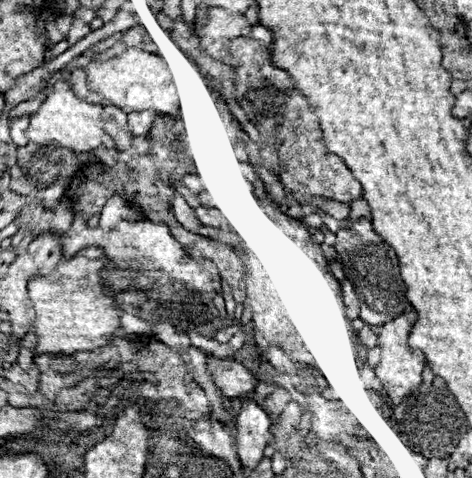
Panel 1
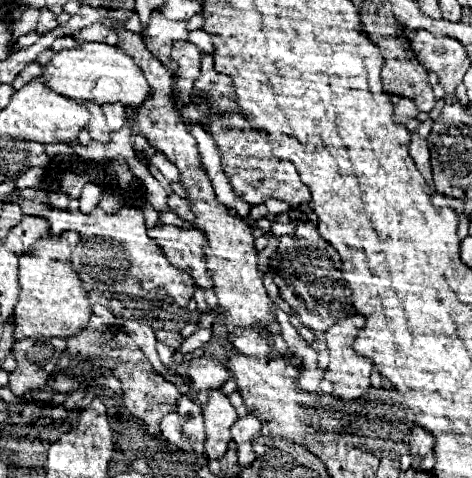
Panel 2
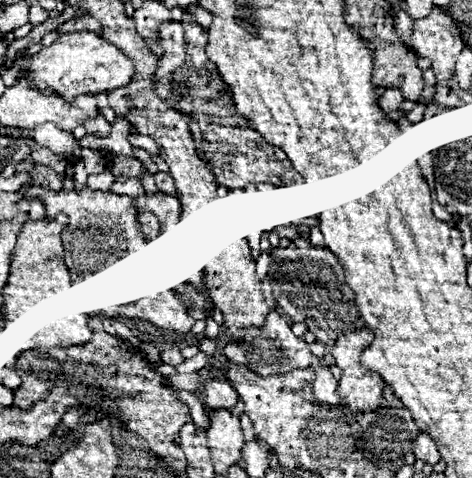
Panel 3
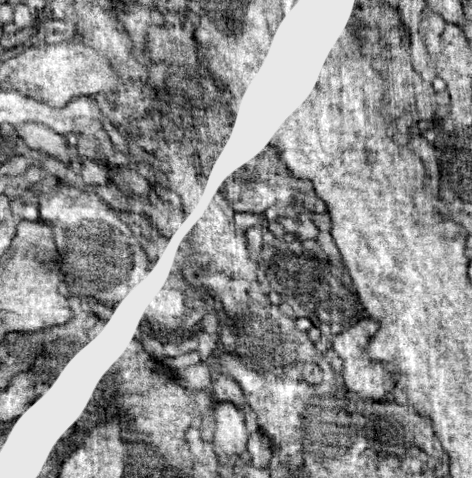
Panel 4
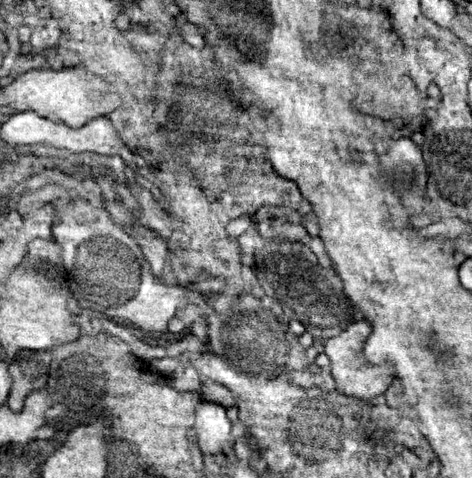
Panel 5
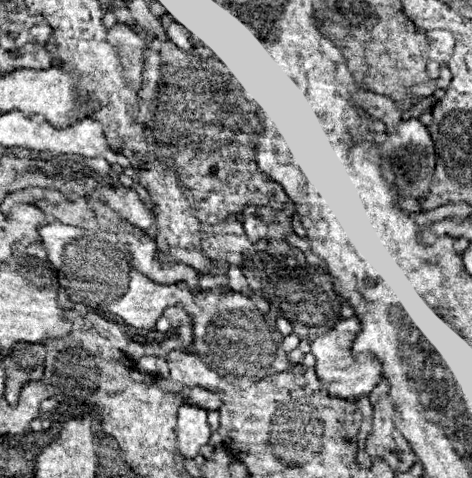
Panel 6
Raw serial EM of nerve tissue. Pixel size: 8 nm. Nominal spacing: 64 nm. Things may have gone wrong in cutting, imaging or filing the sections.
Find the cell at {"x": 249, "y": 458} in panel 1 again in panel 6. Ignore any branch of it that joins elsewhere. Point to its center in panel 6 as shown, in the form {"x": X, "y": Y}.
{"x": 191, "y": 430}

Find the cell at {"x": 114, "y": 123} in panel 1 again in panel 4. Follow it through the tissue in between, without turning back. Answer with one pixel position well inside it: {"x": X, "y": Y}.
{"x": 95, "y": 147}

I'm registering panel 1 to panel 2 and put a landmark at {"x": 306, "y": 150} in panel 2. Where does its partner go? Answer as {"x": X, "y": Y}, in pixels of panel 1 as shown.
{"x": 359, "y": 146}

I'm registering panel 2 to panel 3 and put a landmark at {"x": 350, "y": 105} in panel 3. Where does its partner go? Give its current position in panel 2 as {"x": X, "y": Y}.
{"x": 357, "y": 118}

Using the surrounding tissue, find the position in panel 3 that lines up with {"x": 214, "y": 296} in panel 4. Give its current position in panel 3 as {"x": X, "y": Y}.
{"x": 214, "y": 308}

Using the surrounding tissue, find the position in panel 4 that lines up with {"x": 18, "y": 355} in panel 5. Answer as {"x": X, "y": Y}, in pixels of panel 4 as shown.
{"x": 6, "y": 338}

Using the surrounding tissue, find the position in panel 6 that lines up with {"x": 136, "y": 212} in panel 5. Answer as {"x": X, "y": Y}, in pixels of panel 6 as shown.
{"x": 123, "y": 212}

